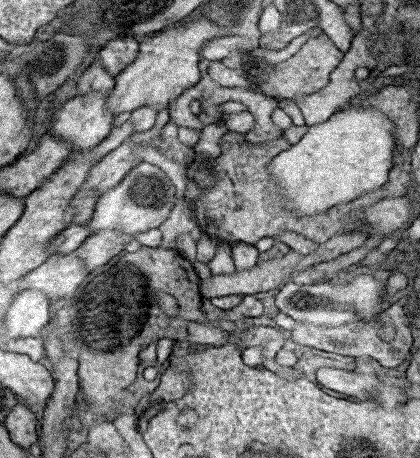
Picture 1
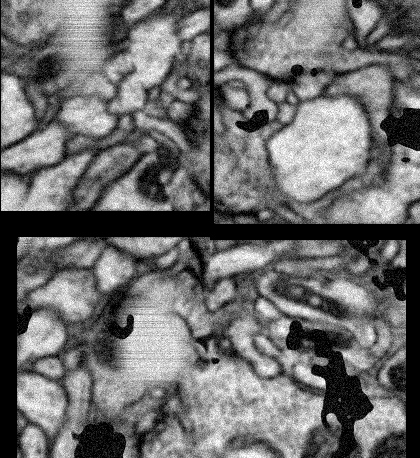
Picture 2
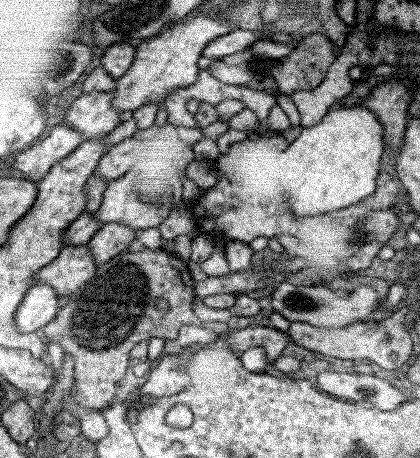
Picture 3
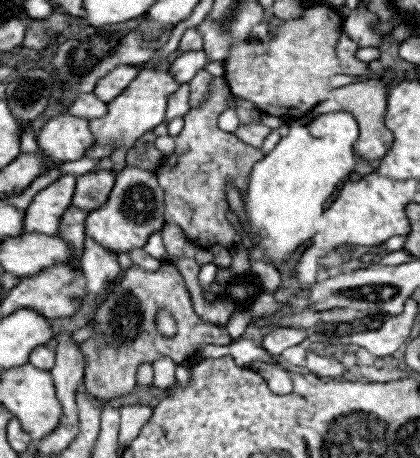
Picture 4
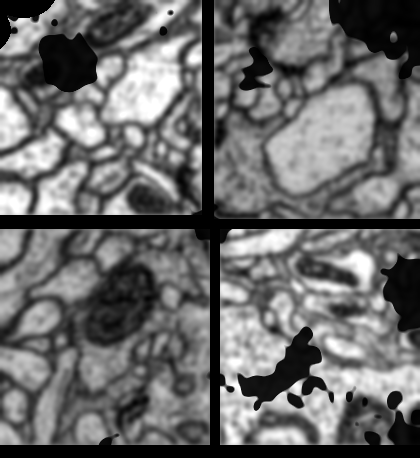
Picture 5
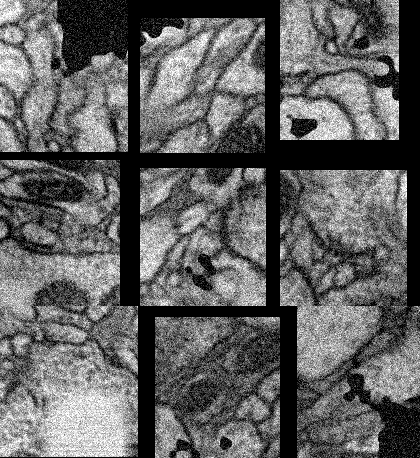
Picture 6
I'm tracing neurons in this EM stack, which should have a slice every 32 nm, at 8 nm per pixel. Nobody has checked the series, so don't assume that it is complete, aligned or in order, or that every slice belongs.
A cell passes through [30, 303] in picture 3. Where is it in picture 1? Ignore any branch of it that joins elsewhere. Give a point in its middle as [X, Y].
[27, 315]

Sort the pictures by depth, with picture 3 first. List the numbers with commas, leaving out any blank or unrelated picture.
3, 1, 5, 2, 6, 4

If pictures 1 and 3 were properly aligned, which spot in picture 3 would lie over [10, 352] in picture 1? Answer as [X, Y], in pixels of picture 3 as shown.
[13, 348]

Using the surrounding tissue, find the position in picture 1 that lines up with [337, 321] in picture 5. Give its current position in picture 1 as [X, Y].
[336, 354]

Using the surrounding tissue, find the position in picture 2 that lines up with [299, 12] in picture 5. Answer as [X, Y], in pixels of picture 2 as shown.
[283, 21]

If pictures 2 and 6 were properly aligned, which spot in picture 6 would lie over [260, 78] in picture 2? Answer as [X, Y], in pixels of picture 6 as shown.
[252, 270]

